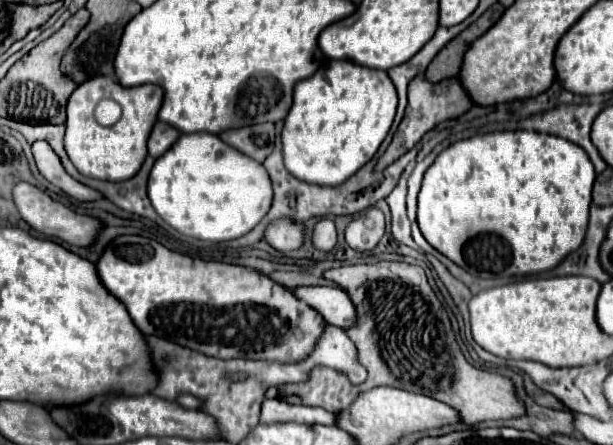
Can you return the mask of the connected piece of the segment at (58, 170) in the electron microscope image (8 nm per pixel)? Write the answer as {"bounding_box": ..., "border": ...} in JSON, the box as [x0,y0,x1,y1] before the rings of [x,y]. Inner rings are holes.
{"bounding_box":[32,141,102,201],"border":[[[36,141],[32,143],[32,155],[34,155],[34,161],[36,161],[36,167],[40,171],[40,175],[50,181],[52,185],[56,185],[58,189],[62,189],[66,195],[78,199],[78,201],[96,201],[100,199],[102,195],[82,183],[78,183],[76,179],[72,179],[60,159],[56,157],[56,153],[50,149],[50,145],[46,141]]]}

